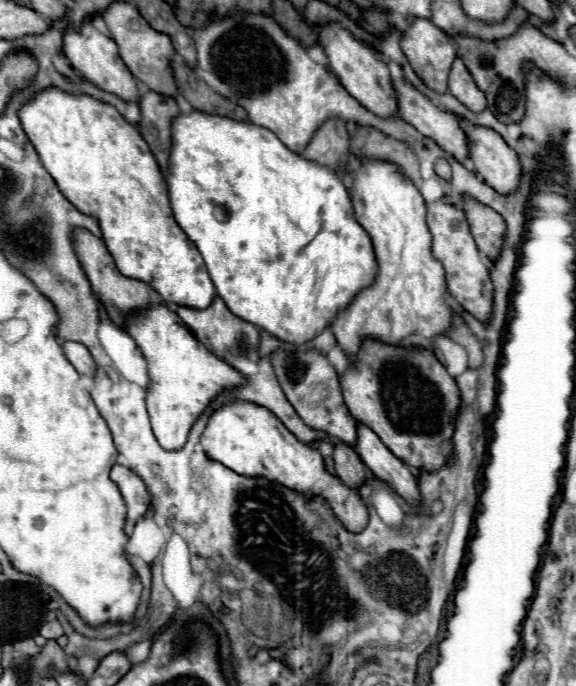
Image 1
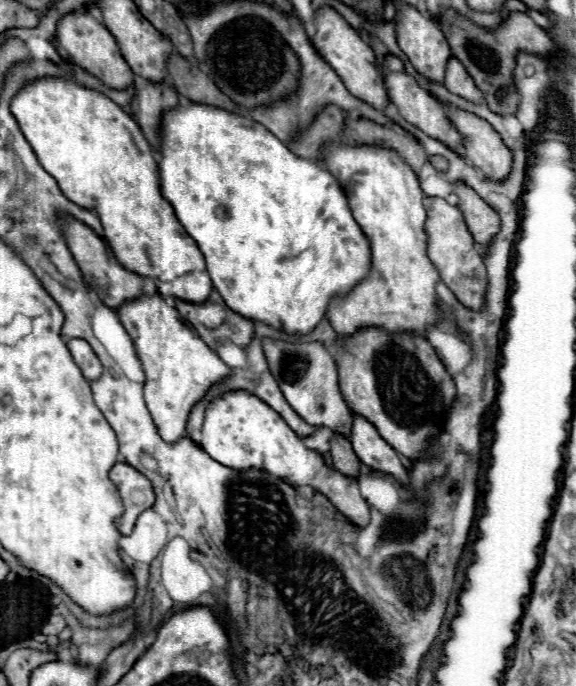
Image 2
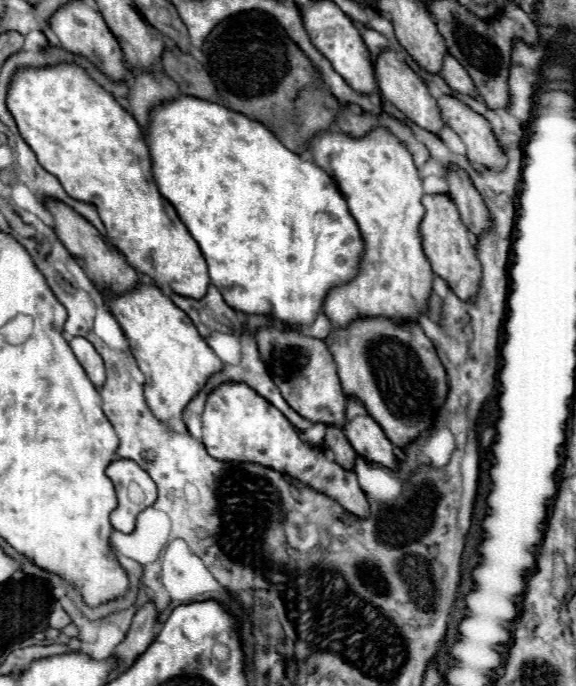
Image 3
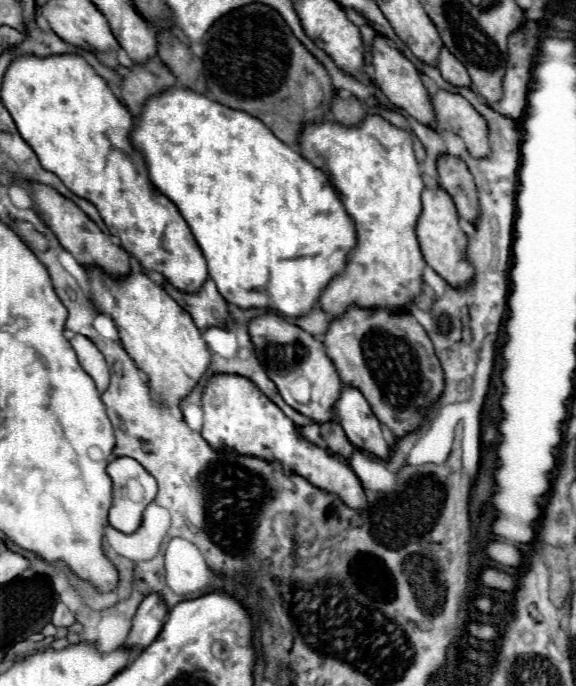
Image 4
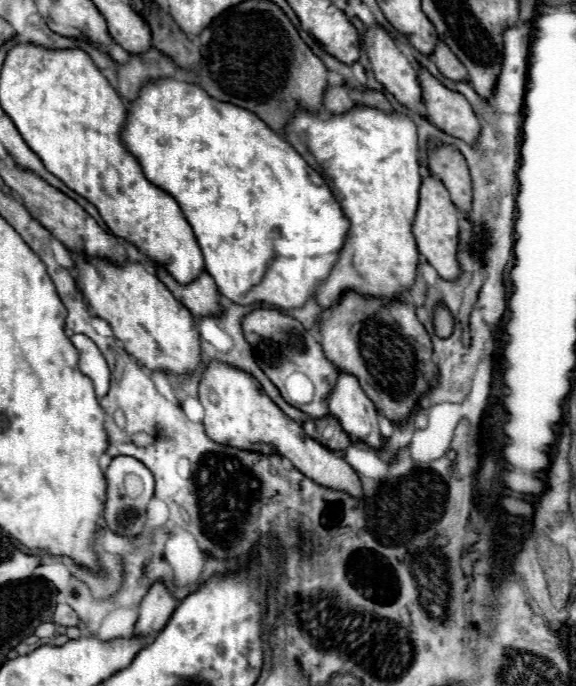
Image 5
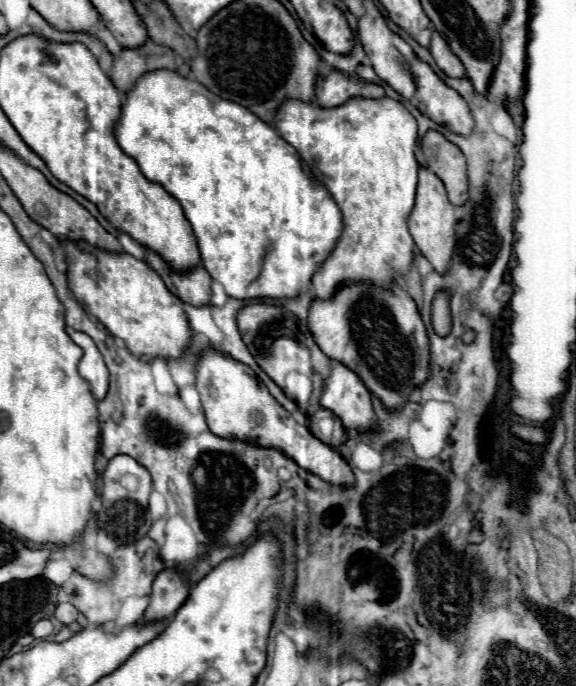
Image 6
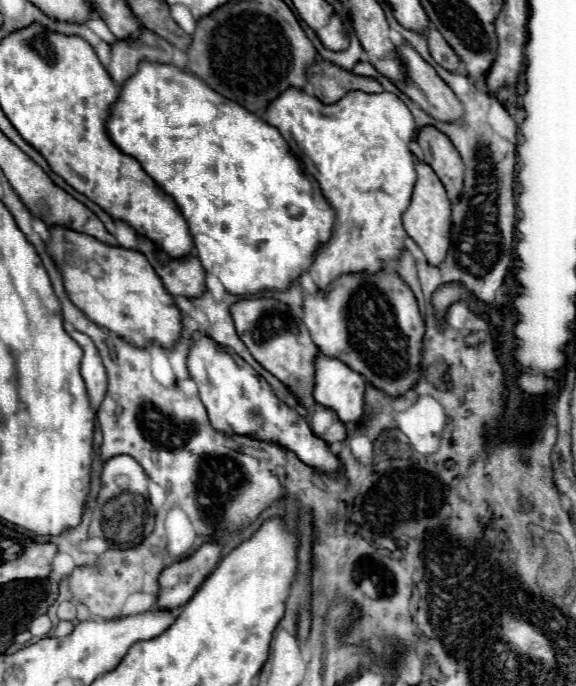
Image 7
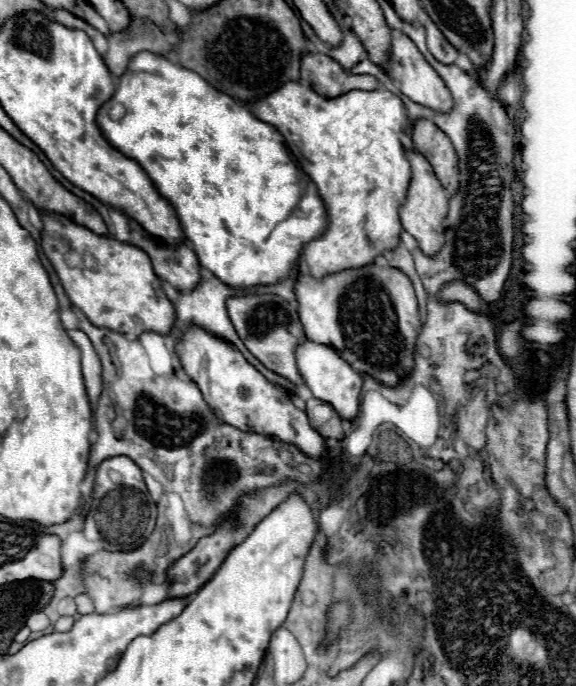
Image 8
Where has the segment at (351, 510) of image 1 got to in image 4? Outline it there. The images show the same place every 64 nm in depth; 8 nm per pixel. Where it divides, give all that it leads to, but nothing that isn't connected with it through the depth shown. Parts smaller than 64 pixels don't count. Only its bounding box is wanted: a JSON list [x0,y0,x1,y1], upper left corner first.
[202,374,368,510]

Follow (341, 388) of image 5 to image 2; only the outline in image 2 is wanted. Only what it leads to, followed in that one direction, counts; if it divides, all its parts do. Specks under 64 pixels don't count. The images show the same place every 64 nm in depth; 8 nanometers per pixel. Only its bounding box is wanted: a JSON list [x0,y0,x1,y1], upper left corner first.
[350,414,408,486]

